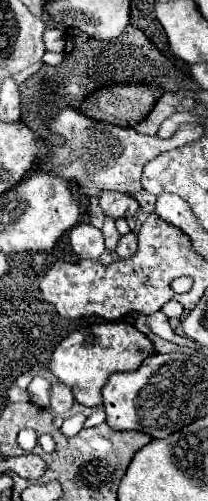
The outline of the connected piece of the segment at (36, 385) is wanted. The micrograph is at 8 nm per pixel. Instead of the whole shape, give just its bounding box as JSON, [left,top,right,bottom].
[27,376,49,396]

